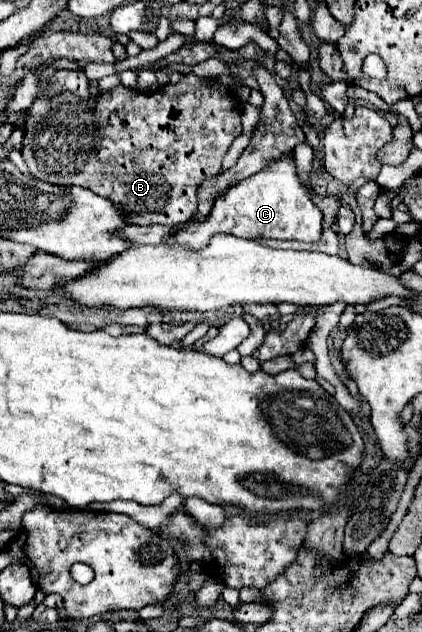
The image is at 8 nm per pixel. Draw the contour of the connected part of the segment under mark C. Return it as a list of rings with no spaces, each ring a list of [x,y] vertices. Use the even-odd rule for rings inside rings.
[[[281,157],[281,161],[273,161],[267,165],[267,169],[263,169],[261,173],[241,181],[239,185],[231,187],[227,191],[225,197],[219,197],[211,209],[211,215],[207,215],[201,223],[199,221],[191,221],[185,223],[177,233],[173,233],[169,237],[169,245],[181,245],[187,247],[189,251],[197,251],[199,247],[207,247],[209,239],[215,233],[227,233],[227,235],[235,235],[235,237],[243,237],[243,239],[297,239],[297,241],[307,241],[313,243],[321,237],[321,211],[317,211],[315,203],[309,199],[309,191],[311,187],[303,185],[301,179],[297,177],[295,171],[295,161],[293,157]]]

